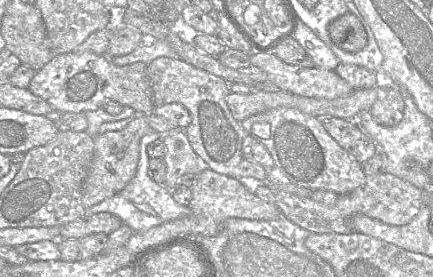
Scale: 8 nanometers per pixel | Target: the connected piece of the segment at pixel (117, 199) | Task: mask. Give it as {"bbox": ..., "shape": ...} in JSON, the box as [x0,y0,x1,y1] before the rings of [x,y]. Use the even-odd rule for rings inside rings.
{"bbox":[86,132,189,233],"shape":[[[151,132],[142,137],[140,142],[140,158],[135,177],[126,185],[124,189],[114,196],[86,209],[86,215],[97,213],[110,213],[122,221],[123,224],[131,227],[134,233],[146,231],[152,227],[173,221],[189,215],[189,209],[176,203],[171,195],[171,191],[164,185],[154,182],[149,174],[149,156],[147,148],[150,144],[162,138],[157,132]]]}

